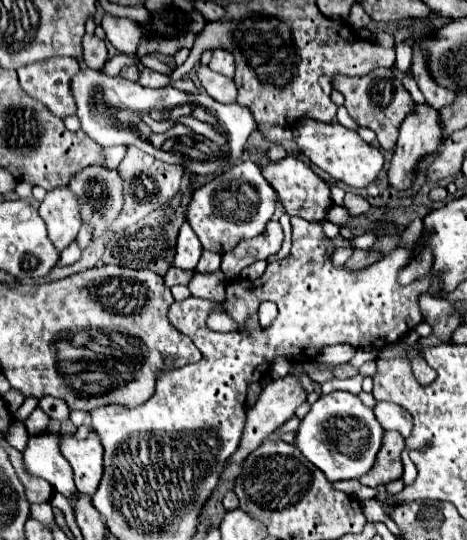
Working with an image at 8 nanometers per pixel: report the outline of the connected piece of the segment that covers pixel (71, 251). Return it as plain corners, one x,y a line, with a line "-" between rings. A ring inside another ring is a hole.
72,242
70,246
66,246
64,252
62,252
62,256
60,256
60,266
68,266
68,264
78,262
80,252
82,252
82,248
78,246
78,242

